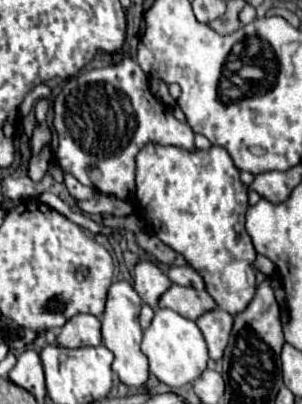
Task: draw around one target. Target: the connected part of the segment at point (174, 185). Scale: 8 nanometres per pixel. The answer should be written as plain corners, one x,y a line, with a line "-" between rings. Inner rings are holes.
146,143
138,155
136,155
136,211
146,219
150,225
150,231
170,249
180,253
186,263
196,269
204,283
206,291
212,295
212,299
220,305
220,309
228,311
230,315
240,313
246,309
246,305
252,301
256,291
256,273
254,273
254,261
256,253
252,257
252,241
244,227
244,215
248,209
248,185
240,181
240,171
234,165
230,153
224,147
212,145
210,149
184,149
174,145
158,145
158,143
-
232,261
244,261
246,273
248,273
248,287
238,289
238,293
232,293
230,285
224,281
224,269

